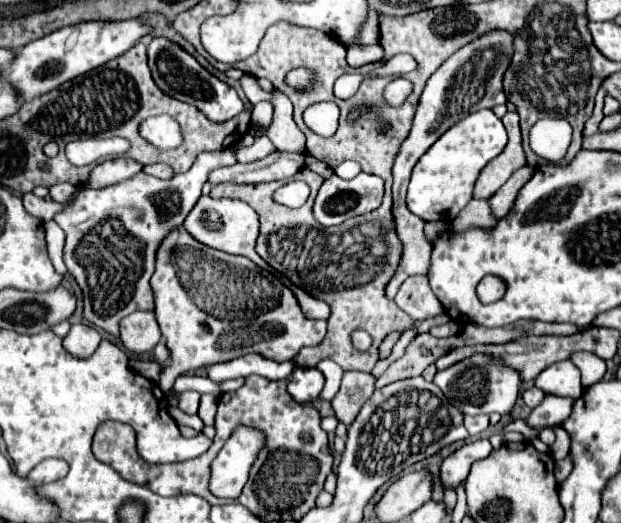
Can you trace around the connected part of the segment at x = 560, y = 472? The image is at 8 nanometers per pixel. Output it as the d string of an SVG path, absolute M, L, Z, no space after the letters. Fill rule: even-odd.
M566 457L566 459L562 459L562 461L558 461L555 464L554 475L556 478L556 483L560 485L568 475L570 475L570 471L572 471L572 459L570 457Z

